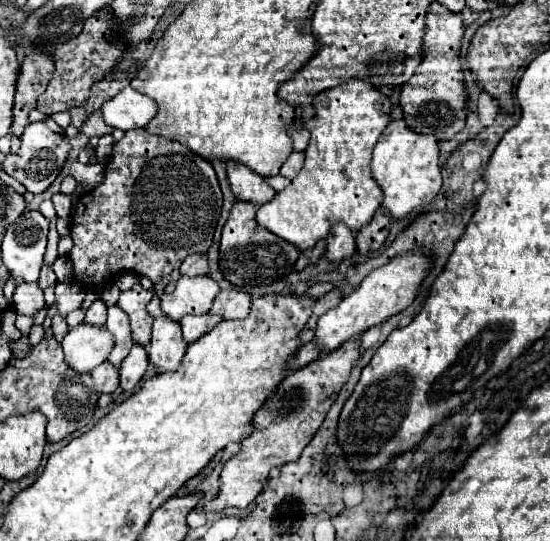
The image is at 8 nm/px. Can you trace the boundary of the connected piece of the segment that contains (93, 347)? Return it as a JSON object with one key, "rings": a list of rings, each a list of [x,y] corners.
{"rings":[[[80,323],[68,329],[68,335],[62,339],[66,363],[74,371],[92,371],[104,363],[114,347],[112,333],[106,327],[90,327]]]}

